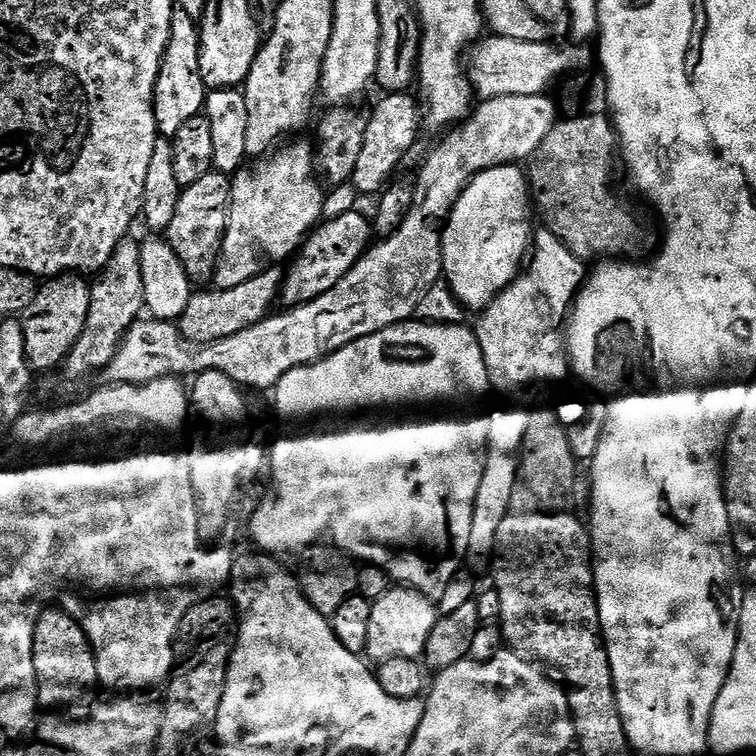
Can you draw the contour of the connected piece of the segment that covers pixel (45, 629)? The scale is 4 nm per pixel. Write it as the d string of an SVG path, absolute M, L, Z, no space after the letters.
M60 608L47 609L35 623L33 636L34 670L37 686L37 703L41 706L68 706L82 699L84 694L94 685L99 683L99 668L96 656L93 654L92 645L88 636L81 630L80 625L72 616Z

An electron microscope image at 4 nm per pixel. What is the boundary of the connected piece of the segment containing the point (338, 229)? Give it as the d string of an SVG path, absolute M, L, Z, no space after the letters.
M344 212L333 220L325 219L305 239L298 255L295 257L296 265L283 277L279 303L285 309L297 308L299 304L310 302L326 290L334 290L338 282L348 271L360 261L361 256L368 251L374 240L374 228L360 212Z

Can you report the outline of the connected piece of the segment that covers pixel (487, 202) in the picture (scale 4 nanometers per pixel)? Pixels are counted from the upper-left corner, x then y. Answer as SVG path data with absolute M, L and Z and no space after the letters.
M515 163L499 164L479 172L464 187L444 226L442 276L465 309L484 309L520 275L529 255L530 237L534 232L528 221L530 180L525 169L523 172L520 168L523 167Z

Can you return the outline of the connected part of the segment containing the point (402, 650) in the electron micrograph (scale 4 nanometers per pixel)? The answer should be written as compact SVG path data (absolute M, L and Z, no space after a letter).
M392 586L380 601L377 599L373 603L367 659L378 660L377 662L393 662L400 659L419 661L438 619L436 607L427 596L415 592L412 588Z

